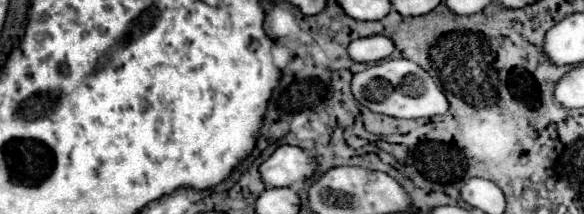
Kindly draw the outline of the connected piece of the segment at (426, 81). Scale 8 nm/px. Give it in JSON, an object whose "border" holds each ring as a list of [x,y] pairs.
{"border":[[[408,59],[384,61],[362,73],[356,73],[352,79],[352,93],[356,101],[366,105],[374,113],[384,113],[384,115],[402,117],[402,119],[444,115],[450,107],[444,91],[434,83],[434,79],[420,65]]]}

